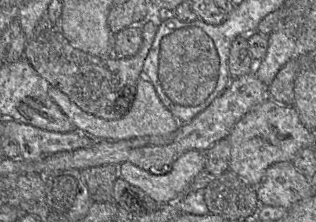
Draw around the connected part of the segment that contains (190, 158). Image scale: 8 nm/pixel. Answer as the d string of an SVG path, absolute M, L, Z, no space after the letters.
M190 150L182 154L166 174L152 174L130 162L124 162L119 165L119 177L143 190L157 203L171 203L182 196L204 167L204 152Z

